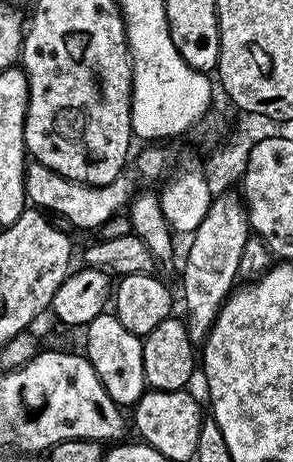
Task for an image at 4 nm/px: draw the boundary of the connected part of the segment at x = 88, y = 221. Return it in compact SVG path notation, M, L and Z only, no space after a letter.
M37 162L27 163L24 190L27 201L43 213L55 212L58 216L70 220L74 228L101 229L104 222L119 215L129 205L135 195L134 180L129 174L117 176L107 184L81 184L75 180L64 178L64 174L56 174L48 166Z

